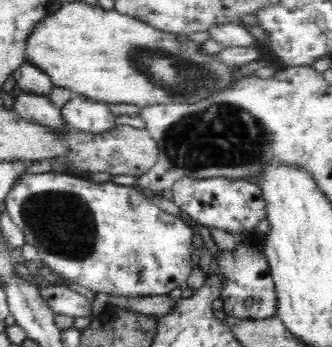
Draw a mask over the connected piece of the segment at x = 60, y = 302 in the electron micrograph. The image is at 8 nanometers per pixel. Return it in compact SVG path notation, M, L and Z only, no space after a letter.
M44 286L40 294L53 310L54 315L93 317L91 303L83 295L65 288L65 286Z

